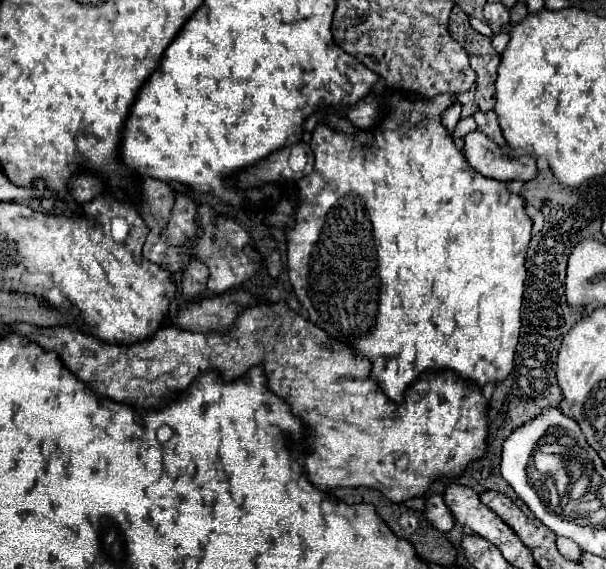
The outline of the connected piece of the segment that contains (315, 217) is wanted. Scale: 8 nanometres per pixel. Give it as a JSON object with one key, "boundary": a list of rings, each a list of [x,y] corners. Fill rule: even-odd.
{"boundary":[[[396,92],[388,96],[386,104],[392,110],[382,120],[380,128],[372,132],[358,132],[358,136],[352,138],[322,124],[318,124],[318,128],[312,132],[310,148],[314,152],[314,170],[298,182],[300,206],[296,212],[296,224],[286,230],[288,270],[294,292],[308,312],[308,318],[316,326],[326,330],[332,338],[348,344],[370,362],[372,380],[396,404],[404,402],[404,392],[428,370],[452,370],[460,380],[476,388],[484,388],[486,384],[502,384],[514,368],[514,352],[520,336],[520,308],[526,282],[526,248],[532,232],[532,220],[524,212],[524,200],[516,194],[510,194],[508,202],[502,204],[498,196],[506,188],[506,184],[480,176],[474,168],[470,168],[462,152],[454,146],[450,134],[440,124],[440,114],[450,104],[454,104],[454,96],[436,96],[426,102],[416,102],[410,96]],[[474,190],[482,192],[480,202],[472,200]]]}

